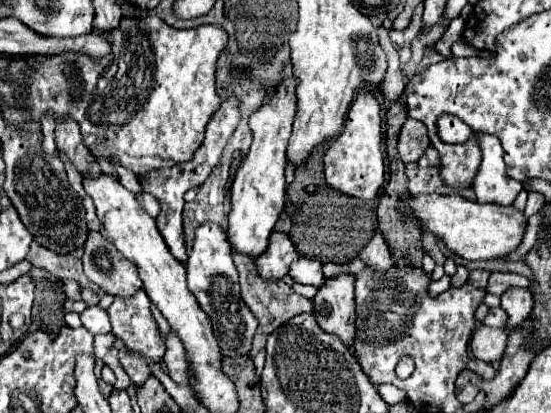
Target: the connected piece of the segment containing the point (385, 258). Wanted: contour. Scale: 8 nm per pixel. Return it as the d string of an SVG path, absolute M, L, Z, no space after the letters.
M375 233L373 239L367 243L367 247L363 247L359 259L375 271L387 271L387 269L391 269L391 263L393 263L389 247L383 241L383 235L379 235L379 233Z

